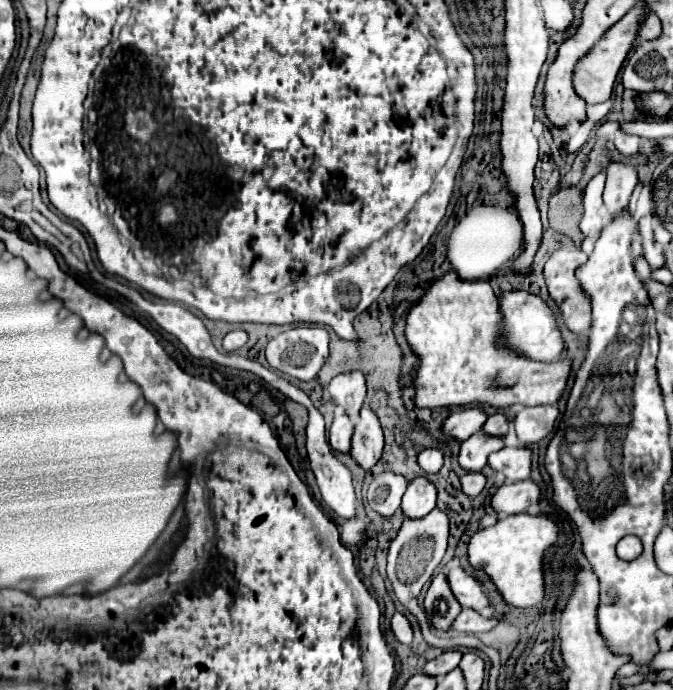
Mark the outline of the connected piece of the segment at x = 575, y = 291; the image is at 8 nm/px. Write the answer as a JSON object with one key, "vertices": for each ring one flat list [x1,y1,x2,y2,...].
{"vertices":[[556,249,544,267,548,293,554,291,554,303,562,311,568,331,582,335,590,327,590,300,580,293,574,269,582,265,588,255,582,249]]}

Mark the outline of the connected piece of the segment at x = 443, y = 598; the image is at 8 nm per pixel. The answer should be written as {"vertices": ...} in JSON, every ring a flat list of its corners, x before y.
{"vertices":[[440,573,432,579,426,595,424,595,424,611,428,615,428,621,430,625,436,629,436,631,448,631,454,617,460,613,460,605,458,601,454,599,450,587,448,587,448,581,446,581,446,575]]}

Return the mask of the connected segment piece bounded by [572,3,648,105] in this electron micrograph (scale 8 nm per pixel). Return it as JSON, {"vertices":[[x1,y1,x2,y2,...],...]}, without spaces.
{"vertices":[[640,3,636,5,632,11,628,11,616,25,612,25,606,35,576,63,576,73,572,77,574,81,574,89,576,89,576,95,582,97,588,105,592,103,602,103,602,101,608,101,610,95,612,95,612,85,616,81,616,75,618,75,618,69,622,67,628,51,634,47,634,41,636,41,636,35,638,35,638,23,640,23,640,17,642,13,648,11,646,3]]}

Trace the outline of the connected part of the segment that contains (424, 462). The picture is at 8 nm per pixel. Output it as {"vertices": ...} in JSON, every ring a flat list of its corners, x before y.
{"vertices":[[424,449,420,455,418,455,418,467,424,469,424,473,428,475,434,475,440,471,442,467,442,453,438,449]]}

